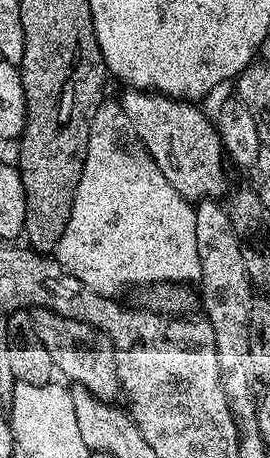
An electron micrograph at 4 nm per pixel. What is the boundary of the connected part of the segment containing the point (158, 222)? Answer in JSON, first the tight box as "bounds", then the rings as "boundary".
{"bounds":[54,100,201,297],"boundary":[[[104,100],[103,106],[91,124],[89,147],[85,155],[85,167],[81,171],[81,183],[77,183],[77,195],[73,199],[73,211],[69,223],[65,223],[65,235],[57,243],[54,260],[67,273],[72,273],[85,287],[105,297],[115,297],[118,289],[126,285],[150,287],[168,283],[195,283],[201,275],[201,263],[197,259],[197,219],[195,205],[182,197],[161,175],[157,163],[145,151],[123,145],[123,129],[128,128],[118,100]]]}

